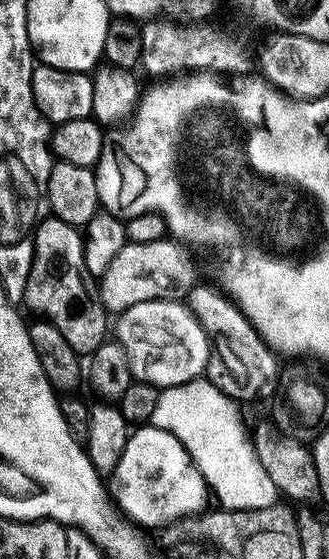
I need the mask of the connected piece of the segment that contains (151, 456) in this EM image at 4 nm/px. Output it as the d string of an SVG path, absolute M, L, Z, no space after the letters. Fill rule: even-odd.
M151 423L139 426L129 436L126 447L122 451L122 459L118 459L118 467L110 475L110 496L120 511L141 527L171 526L173 523L183 520L184 517L203 514L209 508L208 501L210 502L208 485L204 482L204 477L198 471L198 467L190 459L186 447L182 447L182 443L178 443L178 439L174 435L170 435L170 431L162 431Z

